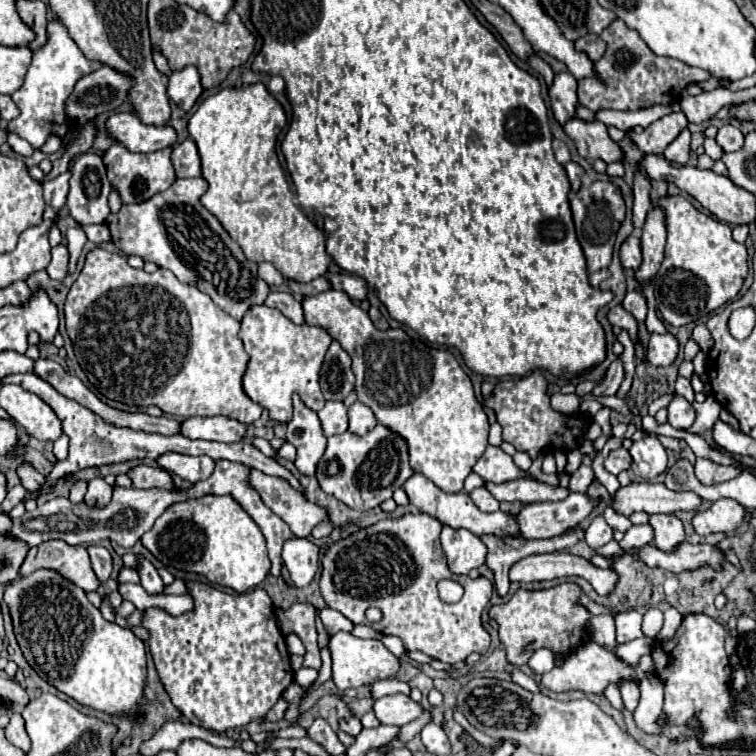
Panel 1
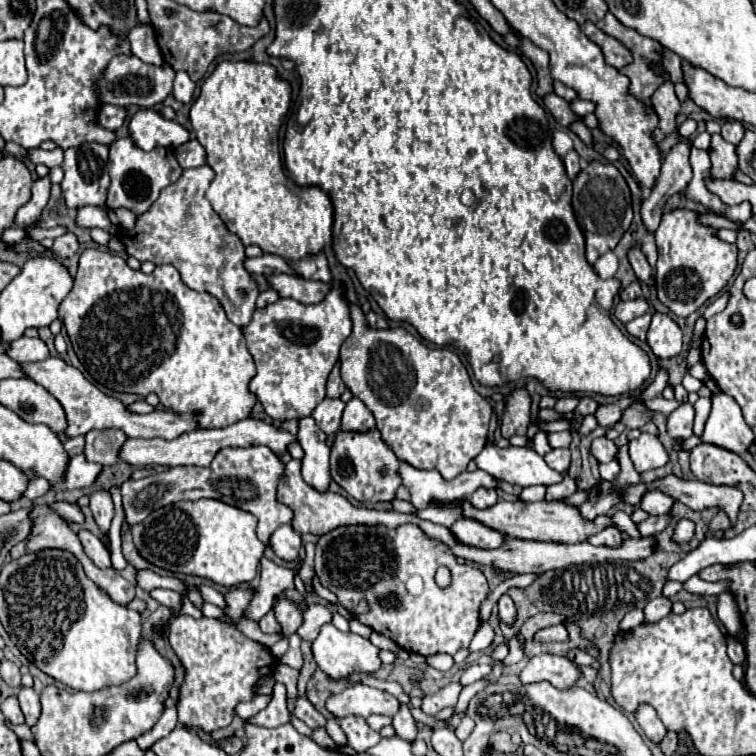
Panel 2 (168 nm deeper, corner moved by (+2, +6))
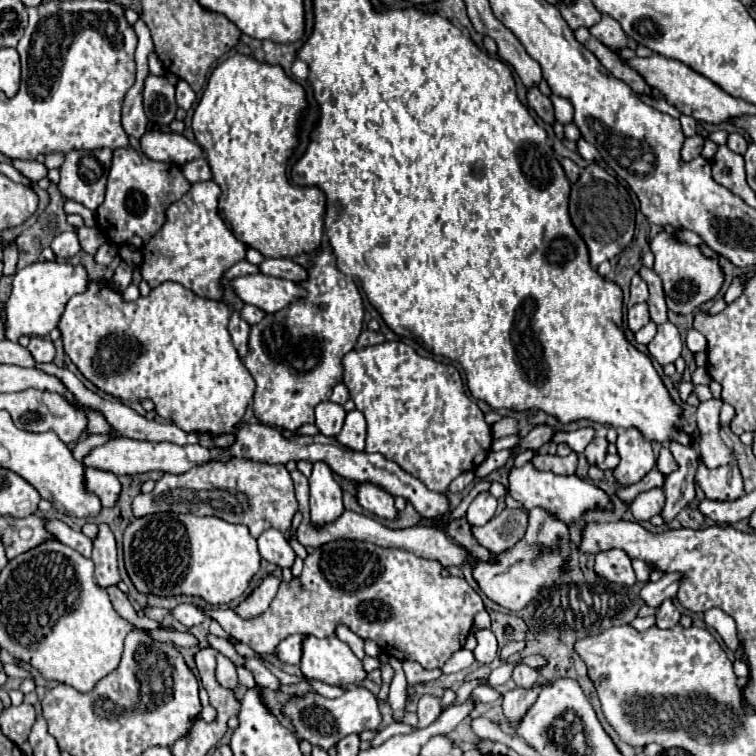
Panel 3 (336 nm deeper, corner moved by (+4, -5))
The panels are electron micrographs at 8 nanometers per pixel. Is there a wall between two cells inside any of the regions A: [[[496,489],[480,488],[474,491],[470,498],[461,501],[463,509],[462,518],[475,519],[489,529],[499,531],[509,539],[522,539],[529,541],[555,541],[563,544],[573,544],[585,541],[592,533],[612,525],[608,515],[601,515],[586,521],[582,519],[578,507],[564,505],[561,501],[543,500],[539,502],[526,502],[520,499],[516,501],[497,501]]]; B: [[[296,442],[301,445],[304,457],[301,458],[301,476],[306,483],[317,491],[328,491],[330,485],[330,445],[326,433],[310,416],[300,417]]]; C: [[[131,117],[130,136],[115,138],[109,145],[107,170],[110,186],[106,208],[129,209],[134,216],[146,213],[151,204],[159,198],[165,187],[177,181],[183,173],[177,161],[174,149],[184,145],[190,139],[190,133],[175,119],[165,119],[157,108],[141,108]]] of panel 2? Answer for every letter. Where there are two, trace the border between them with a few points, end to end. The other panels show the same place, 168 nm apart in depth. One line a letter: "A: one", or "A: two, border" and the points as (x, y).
A: two, border (468, 499), (479, 508), (491, 506), (497, 502)
B: one
C: two, border (130, 136), (137, 145), (146, 151), (155, 146), (166, 146), (173, 150)

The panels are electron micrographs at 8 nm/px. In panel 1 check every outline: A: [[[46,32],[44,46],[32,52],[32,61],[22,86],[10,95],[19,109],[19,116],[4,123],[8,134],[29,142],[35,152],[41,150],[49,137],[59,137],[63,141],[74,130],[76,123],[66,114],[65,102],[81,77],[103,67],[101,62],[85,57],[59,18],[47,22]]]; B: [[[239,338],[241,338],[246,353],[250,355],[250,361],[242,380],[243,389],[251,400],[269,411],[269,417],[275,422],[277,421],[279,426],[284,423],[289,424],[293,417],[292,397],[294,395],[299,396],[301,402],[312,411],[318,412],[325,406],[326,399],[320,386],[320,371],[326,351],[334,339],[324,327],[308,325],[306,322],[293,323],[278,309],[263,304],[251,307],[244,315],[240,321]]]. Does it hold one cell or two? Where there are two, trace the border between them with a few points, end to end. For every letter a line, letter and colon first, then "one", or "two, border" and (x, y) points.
A: one
B: one

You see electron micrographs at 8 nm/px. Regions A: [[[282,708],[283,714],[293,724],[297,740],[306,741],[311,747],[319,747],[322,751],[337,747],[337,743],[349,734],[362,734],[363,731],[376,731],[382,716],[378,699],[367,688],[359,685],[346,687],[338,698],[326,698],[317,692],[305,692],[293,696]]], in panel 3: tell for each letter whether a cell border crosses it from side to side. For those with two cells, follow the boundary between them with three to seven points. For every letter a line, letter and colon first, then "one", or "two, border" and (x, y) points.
A: one

